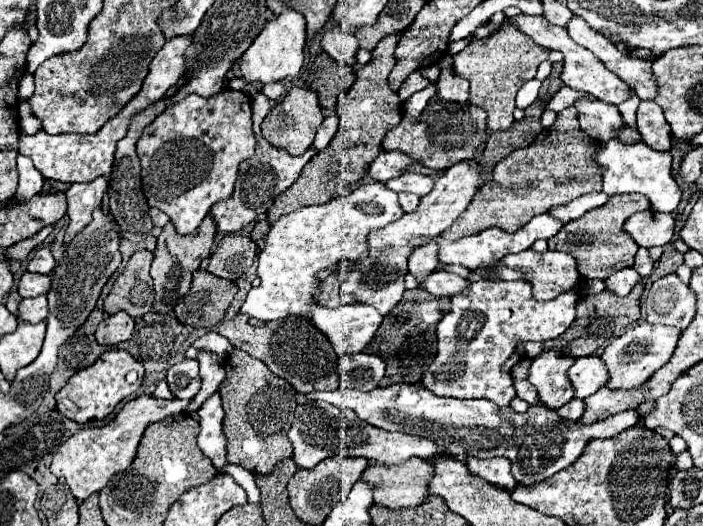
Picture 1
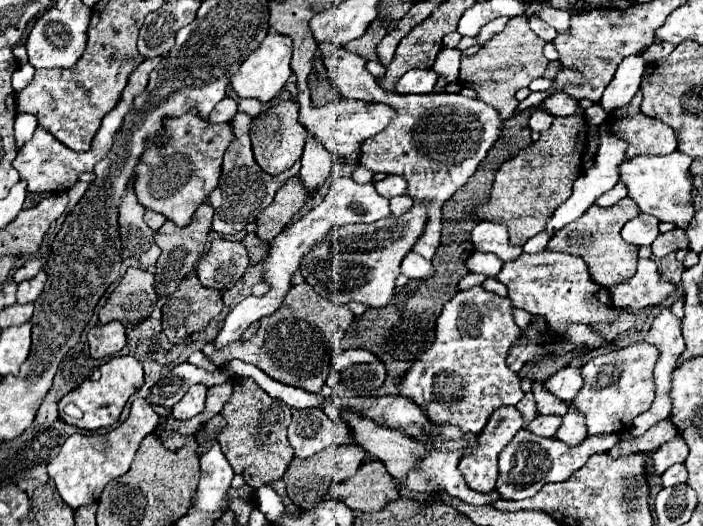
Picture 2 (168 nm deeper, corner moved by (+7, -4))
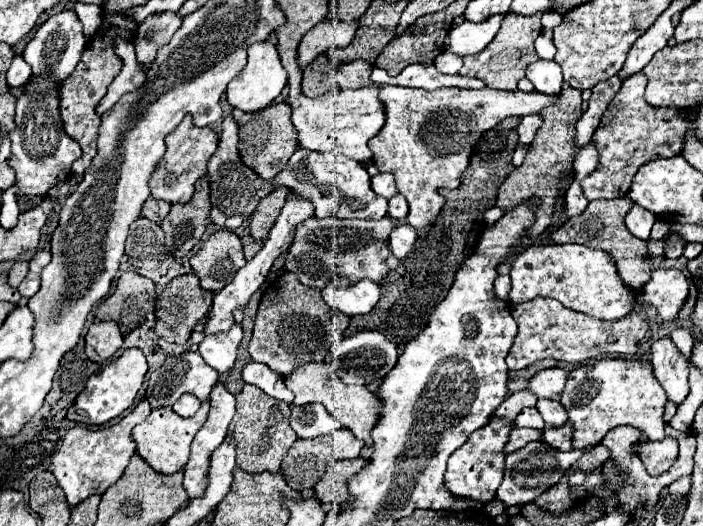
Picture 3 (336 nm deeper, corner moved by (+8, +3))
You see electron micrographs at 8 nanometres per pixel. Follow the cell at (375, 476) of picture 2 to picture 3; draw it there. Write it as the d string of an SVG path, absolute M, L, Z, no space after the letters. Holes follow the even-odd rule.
M353 458L353 460L337 460L327 466L327 472L323 474L323 480L319 480L313 488L319 502L329 504L343 504L347 500L347 480L353 476L353 472L359 472L365 466L365 458Z

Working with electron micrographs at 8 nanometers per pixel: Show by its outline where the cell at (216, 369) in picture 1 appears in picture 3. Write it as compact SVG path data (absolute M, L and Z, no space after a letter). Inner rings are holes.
M187 394L187 396L181 396L175 404L173 404L173 412L179 414L181 418L191 418L197 410L199 410L199 400L195 400L195 396Z

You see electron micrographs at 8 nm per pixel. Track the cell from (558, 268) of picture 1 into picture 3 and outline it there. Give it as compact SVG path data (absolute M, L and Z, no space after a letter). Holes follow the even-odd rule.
M539 244L529 246L513 258L511 264L511 292L513 304L527 302L535 296L547 296L559 300L563 306L589 314L601 320L619 320L627 316L635 306L635 288L629 288L617 272L611 254L599 248L587 248L581 244Z

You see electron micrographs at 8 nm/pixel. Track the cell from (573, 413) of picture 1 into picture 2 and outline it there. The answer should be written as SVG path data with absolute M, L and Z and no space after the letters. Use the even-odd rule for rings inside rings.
M536 415L536 419L530 421L526 427L540 437L554 437L560 425L562 425L560 415Z

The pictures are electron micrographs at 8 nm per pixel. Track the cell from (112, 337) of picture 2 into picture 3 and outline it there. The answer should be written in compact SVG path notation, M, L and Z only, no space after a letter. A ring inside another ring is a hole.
M95 320L85 336L85 354L93 362L109 360L123 344L123 336L115 322Z

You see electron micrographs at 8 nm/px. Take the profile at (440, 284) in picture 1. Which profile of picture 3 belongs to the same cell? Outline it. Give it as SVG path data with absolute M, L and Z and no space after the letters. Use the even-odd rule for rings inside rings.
M399 224L391 236L389 236L389 250L397 256L397 258L405 258L411 250L413 244L417 240L417 232L415 228L411 228L409 224Z

